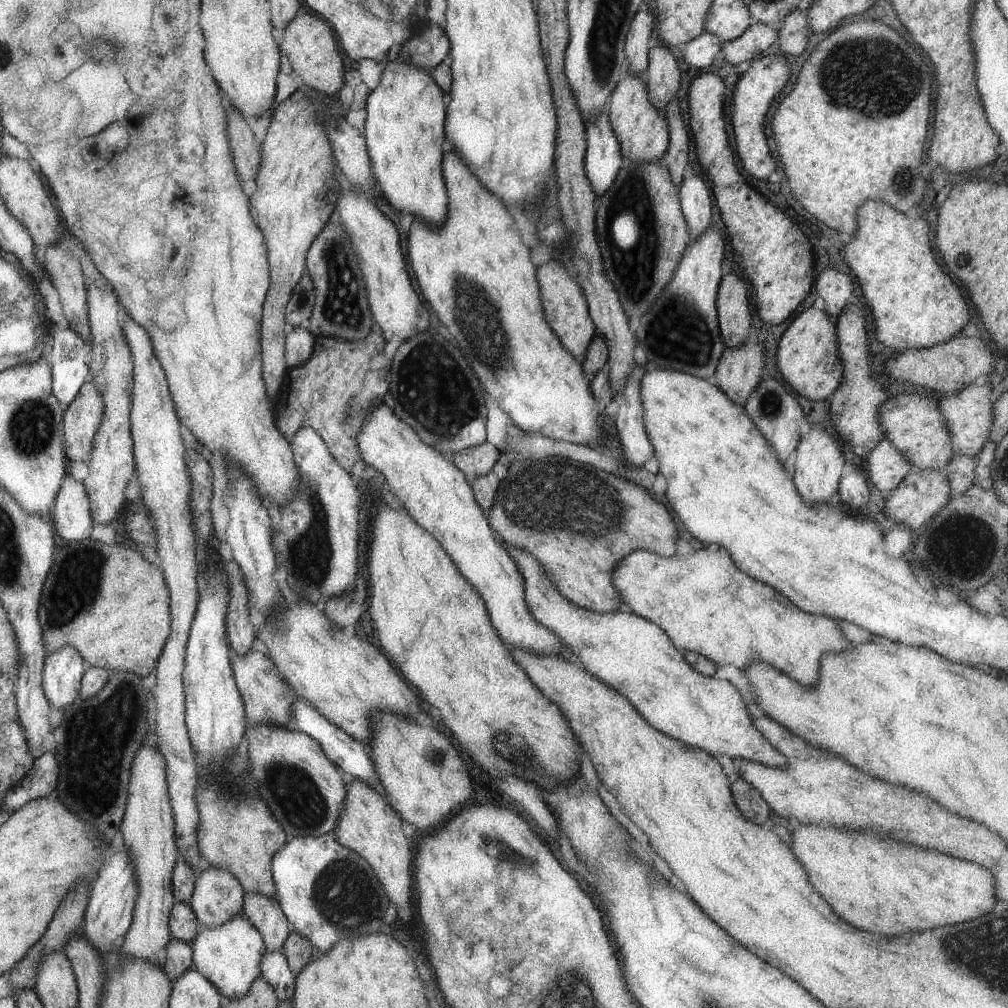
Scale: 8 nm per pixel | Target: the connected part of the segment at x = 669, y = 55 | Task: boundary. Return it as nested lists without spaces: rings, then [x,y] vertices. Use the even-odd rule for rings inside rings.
[[[662,44],[652,47],[647,70],[641,74],[650,104],[661,114],[664,114],[666,105],[677,98],[676,92],[680,89],[677,55],[678,52]]]

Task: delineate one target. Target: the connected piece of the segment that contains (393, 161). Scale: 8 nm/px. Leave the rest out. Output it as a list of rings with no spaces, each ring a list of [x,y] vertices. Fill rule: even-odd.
[[[404,59],[390,61],[381,73],[379,86],[366,100],[367,118],[364,138],[370,164],[381,194],[388,198],[396,210],[406,210],[414,217],[422,216],[426,222],[440,226],[447,215],[448,195],[442,172],[446,111],[444,92],[431,75],[431,71],[414,66]]]

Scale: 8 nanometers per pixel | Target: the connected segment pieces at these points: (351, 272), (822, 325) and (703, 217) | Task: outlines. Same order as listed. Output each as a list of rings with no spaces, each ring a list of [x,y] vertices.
[[[340,220],[329,222],[314,240],[306,258],[306,274],[316,287],[316,305],[309,331],[316,337],[336,337],[344,341],[362,340],[372,328],[367,288],[349,234]]]
[[[810,307],[798,314],[778,342],[777,370],[793,392],[808,400],[826,400],[838,388],[843,366],[837,349],[835,321],[825,312]]]
[[[695,173],[690,180],[683,180],[679,188],[682,214],[693,240],[712,227],[712,196],[706,182]]]

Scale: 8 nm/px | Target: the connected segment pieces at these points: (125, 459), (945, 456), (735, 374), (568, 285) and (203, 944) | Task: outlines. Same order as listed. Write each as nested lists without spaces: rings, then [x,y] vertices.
[[[94,284],[87,287],[87,293],[87,315],[91,334],[89,369],[92,375],[91,381],[101,391],[105,403],[104,418],[97,430],[93,452],[86,462],[89,473],[83,481],[96,526],[114,520],[124,510],[128,502],[124,490],[137,471],[130,422],[134,365],[124,331],[118,323],[120,306],[116,293],[113,290],[105,292],[103,288],[98,288]]]
[[[906,390],[906,394],[900,392],[900,396],[890,396],[879,408],[879,423],[885,432],[885,438],[905,455],[914,468],[941,471],[954,456],[951,434],[937,404],[938,401],[920,398],[918,390],[914,390],[914,394]]]
[[[753,338],[749,344],[722,353],[711,381],[738,406],[743,407],[748,397],[768,376],[764,367],[764,348]]]
[[[548,261],[536,270],[538,284],[540,284],[540,300],[545,316],[548,316],[548,324],[554,334],[561,340],[562,346],[574,354],[576,358],[583,360],[585,350],[596,336],[596,327],[590,320],[586,299],[583,297],[582,289],[575,281],[572,271],[564,264],[556,261]]]
[[[242,914],[217,927],[204,927],[191,942],[193,966],[221,991],[226,1002],[243,997],[261,976],[261,962],[267,952],[263,936]]]

